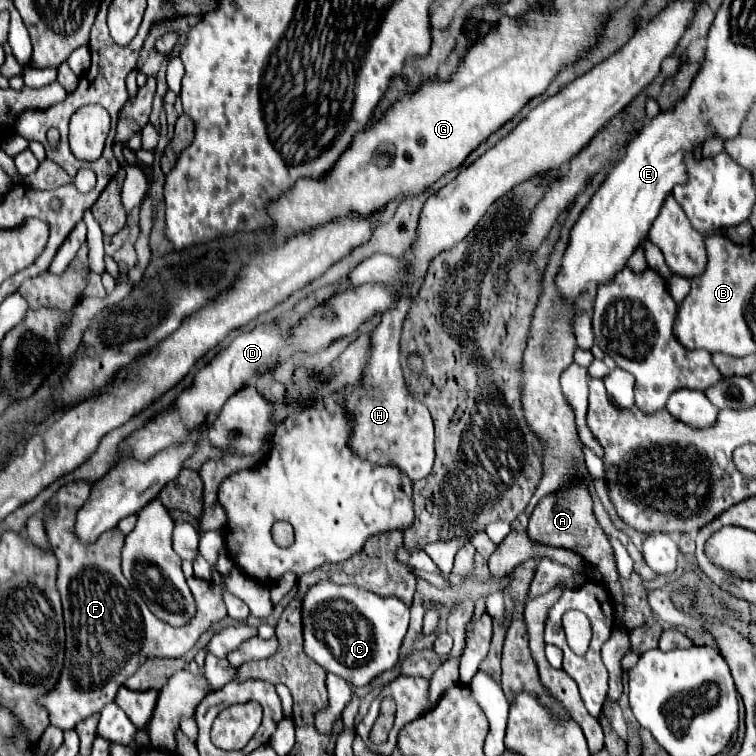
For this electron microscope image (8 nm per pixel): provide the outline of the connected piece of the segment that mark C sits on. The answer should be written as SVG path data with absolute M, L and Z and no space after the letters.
M318 582L302 600L302 624L304 648L312 660L352 686L366 686L376 676L398 664L400 646L408 630L408 608L402 600L392 596L376 596L374 592L358 586Z

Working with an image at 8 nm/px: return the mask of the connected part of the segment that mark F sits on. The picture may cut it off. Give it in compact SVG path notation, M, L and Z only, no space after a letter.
M88 482L64 484L48 502L50 506L58 506L56 516L48 516L44 520L50 546L58 558L58 590L62 594L66 620L66 660L60 684L40 702L50 714L50 724L62 730L70 730L88 716L102 712L102 708L116 698L118 688L144 664L148 656L184 656L214 622L220 622L226 616L224 591L241 598L262 620L268 618L274 610L274 604L270 602L270 592L262 584L252 582L240 568L232 568L232 574L224 578L222 586L216 586L214 582L196 576L187 579L196 600L196 614L188 624L174 628L158 620L146 608L146 602L138 596L138 592L130 588L128 580L120 570L120 550L124 544L124 534L118 528L102 534L90 546L78 544L76 536L72 536L72 518L76 516L76 502L86 502L88 496Z

